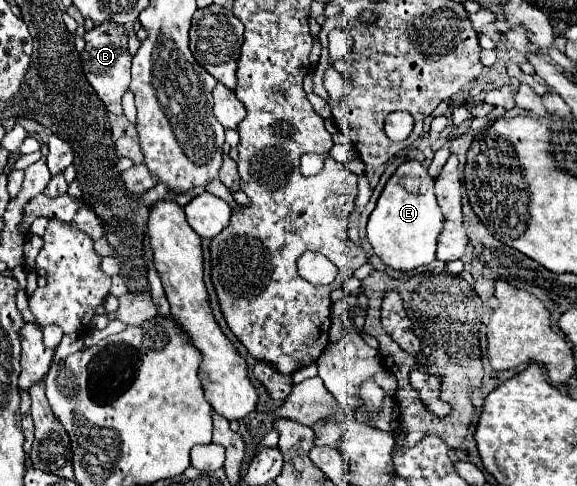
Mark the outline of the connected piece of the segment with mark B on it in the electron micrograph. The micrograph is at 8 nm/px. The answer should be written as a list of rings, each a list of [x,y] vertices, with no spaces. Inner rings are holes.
[[[107,21],[91,31],[85,33],[85,49],[81,51],[83,71],[91,83],[91,87],[97,91],[99,99],[105,103],[107,111],[115,115],[123,115],[121,97],[129,91],[129,69],[131,69],[131,55],[127,49],[127,29],[119,23]]]

